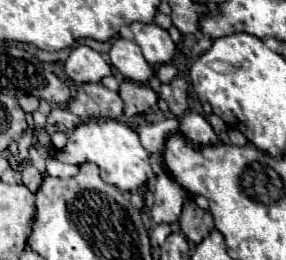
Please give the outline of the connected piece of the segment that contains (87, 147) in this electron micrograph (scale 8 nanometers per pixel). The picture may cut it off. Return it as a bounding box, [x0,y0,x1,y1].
[52,120,156,192]

